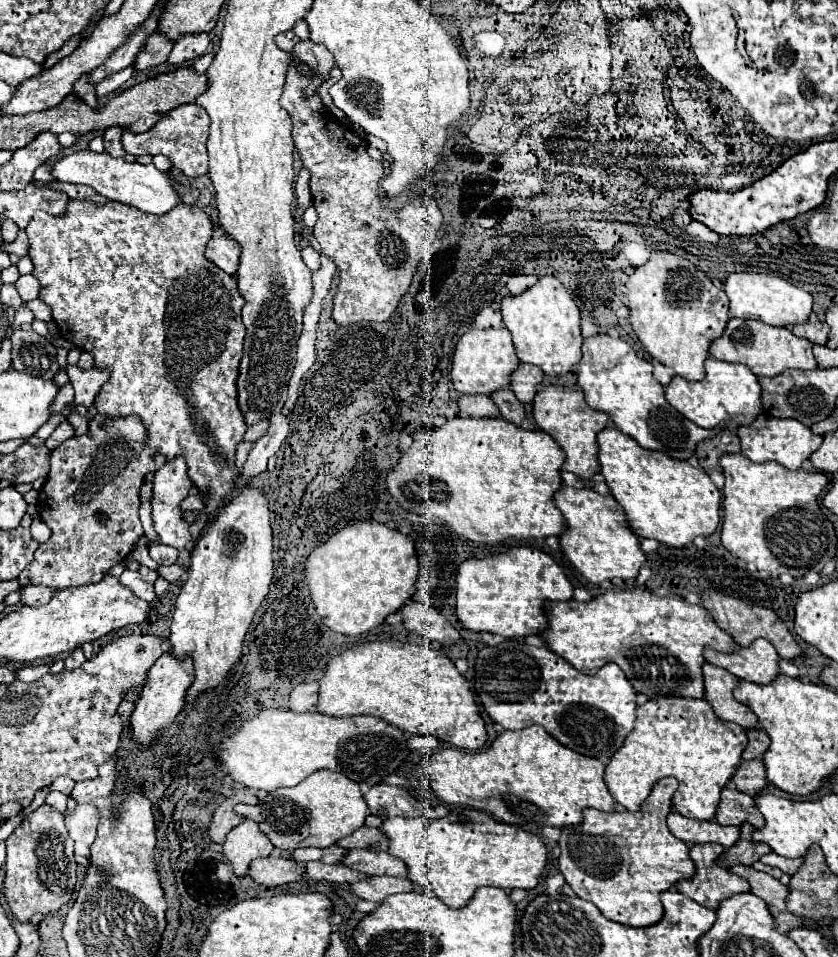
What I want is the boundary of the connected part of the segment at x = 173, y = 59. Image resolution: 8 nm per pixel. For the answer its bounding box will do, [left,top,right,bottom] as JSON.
[168,33,208,65]

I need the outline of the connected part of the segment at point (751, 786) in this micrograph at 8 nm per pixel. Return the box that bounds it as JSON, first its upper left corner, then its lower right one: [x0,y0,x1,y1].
[732,759,768,797]

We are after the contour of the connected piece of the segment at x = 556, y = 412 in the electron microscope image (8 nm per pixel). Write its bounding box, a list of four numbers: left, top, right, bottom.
[534,385,610,481]

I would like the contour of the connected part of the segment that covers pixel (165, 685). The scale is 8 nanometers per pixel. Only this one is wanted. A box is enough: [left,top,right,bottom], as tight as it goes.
[130,653,194,749]

